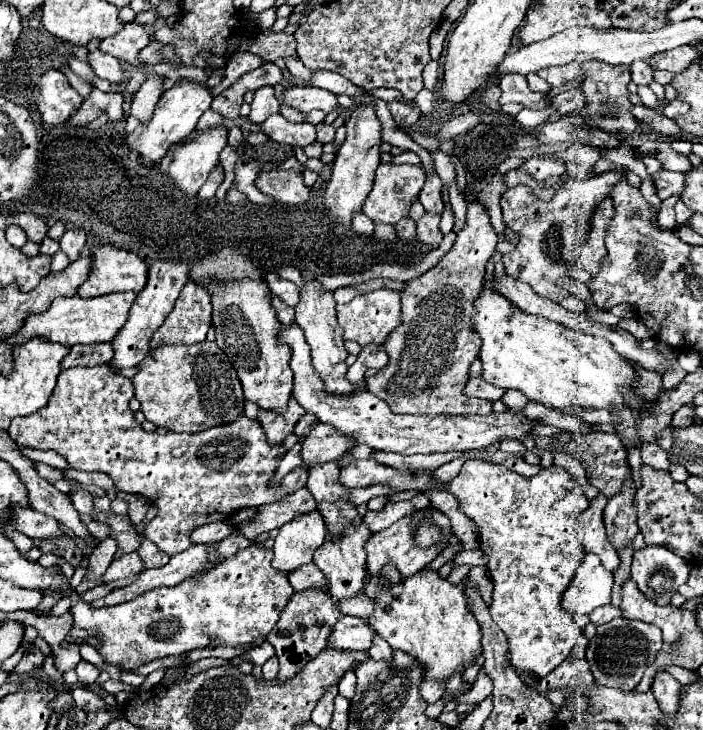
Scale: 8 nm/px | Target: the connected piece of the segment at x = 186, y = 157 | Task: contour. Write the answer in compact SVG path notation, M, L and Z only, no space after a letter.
M213 126L205 132L199 132L197 138L189 144L183 144L169 166L169 178L179 192L185 196L195 196L205 184L209 172L219 160L219 152L227 144L227 128Z

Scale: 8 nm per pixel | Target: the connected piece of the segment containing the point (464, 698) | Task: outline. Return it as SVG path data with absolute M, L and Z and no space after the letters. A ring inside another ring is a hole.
M479 674L477 676L477 682L473 684L473 690L467 692L467 694L461 694L461 696L455 696L453 702L455 704L469 704L469 702L481 702L485 696L489 696L493 690L493 682L489 680L487 674Z

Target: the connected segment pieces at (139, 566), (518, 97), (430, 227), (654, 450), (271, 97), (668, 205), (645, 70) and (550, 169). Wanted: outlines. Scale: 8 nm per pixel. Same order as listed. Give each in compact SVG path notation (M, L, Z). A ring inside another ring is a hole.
M129 552L129 554L123 554L121 558L113 560L107 568L107 572L103 574L103 580L105 582L115 582L115 580L121 580L121 578L129 578L129 576L135 576L137 572L145 570L143 568L143 562L139 558L137 552Z
M521 74L501 76L499 86L501 86L501 92L503 92L501 98L499 98L501 104L519 102L519 104L523 104L525 108L531 108L531 110L547 110L549 108L549 102L545 100L545 94L533 92L527 86L527 78L521 76Z
M427 214L417 222L417 240L423 242L429 250L435 250L439 248L441 240L443 240L443 234L439 230L439 220L441 216L433 216L433 214Z
M649 442L641 444L641 458L645 464L649 464L657 470L669 470L669 466L671 466L669 458L665 456L665 450L657 444L649 444Z
M261 86L259 90L255 90L249 118L253 124L261 124L273 112L279 112L279 102L275 98L275 90L271 86Z
M667 198L667 200L661 204L661 212L659 212L659 216L657 216L657 222L659 222L659 226L665 228L665 230L675 230L675 228L677 228L675 210L673 210L673 206L675 206L677 200L679 200L679 198Z
M635 62L635 64L631 64L631 76L633 76L633 82L637 86L653 82L653 70L651 70L651 66L647 62Z
M529 158L523 162L521 168L533 180L545 180L549 176L561 176L565 172L565 166L561 162L547 160L547 158Z

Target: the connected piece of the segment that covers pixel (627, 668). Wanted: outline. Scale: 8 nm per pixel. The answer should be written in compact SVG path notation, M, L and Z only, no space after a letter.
M621 616L607 624L597 626L597 632L589 640L589 648L587 648L587 660L595 682L601 686L621 688L623 692L631 692L643 678L645 668L653 664L657 652L661 650L661 644L663 644L661 630L641 620L625 620Z

